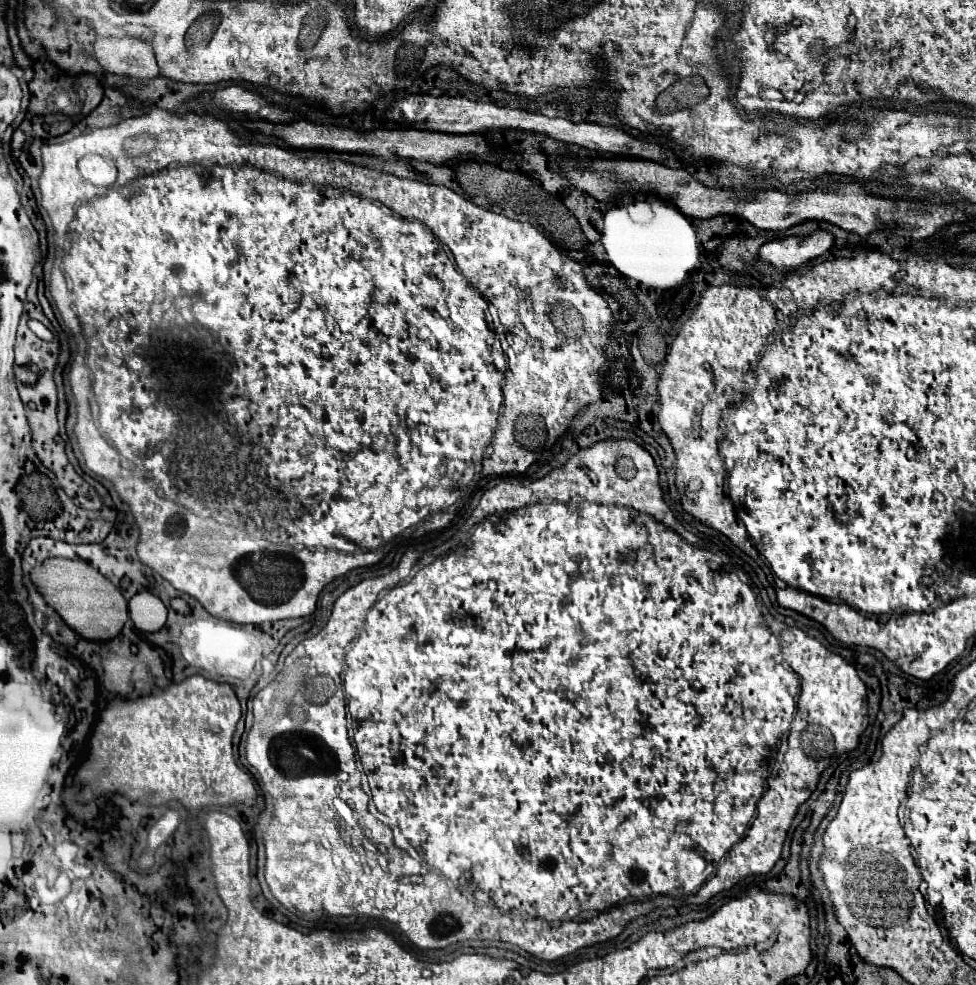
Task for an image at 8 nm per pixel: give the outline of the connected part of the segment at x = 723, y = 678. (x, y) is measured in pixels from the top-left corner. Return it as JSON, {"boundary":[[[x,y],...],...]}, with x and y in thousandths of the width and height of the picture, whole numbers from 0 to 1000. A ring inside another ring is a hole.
{"boundary":[[[619,446],[619,448],[613,448],[613,450],[609,450],[609,452],[607,452],[607,454],[600,454],[600,456],[594,456],[594,458],[592,458],[592,460],[590,460],[590,462],[586,462],[586,464],[584,464],[584,465],[583,465],[583,466],[582,466],[582,468],[580,468],[580,470],[578,470],[578,472],[574,472],[574,474],[570,474],[570,476],[566,476],[566,478],[564,478],[564,480],[561,480],[561,482],[559,482],[559,484],[555,484],[555,486],[551,486],[551,488],[547,488],[547,490],[543,490],[543,492],[527,492],[527,490],[512,490],[512,492],[508,492],[508,494],[504,494],[504,496],[500,496],[500,498],[498,498],[498,501],[496,501],[496,503],[494,503],[494,507],[492,507],[492,513],[490,513],[490,515],[488,515],[488,519],[486,519],[486,529],[488,529],[488,527],[494,527],[494,525],[498,525],[498,527],[496,527],[496,529],[492,529],[492,531],[490,531],[490,533],[488,533],[488,537],[486,537],[486,539],[484,539],[484,543],[482,543],[482,545],[480,545],[480,547],[477,547],[477,549],[475,549],[475,551],[471,551],[471,553],[467,553],[467,551],[465,551],[465,553],[463,553],[463,555],[461,555],[461,557],[459,557],[459,559],[455,559],[455,561],[451,561],[451,563],[447,563],[447,557],[445,557],[445,561],[443,561],[443,559],[439,559],[439,561],[436,561],[436,563],[439,563],[439,572],[430,572],[430,576],[428,576],[428,578],[426,578],[426,580],[424,580],[424,584],[422,584],[422,586],[420,586],[420,588],[418,588],[418,590],[416,590],[416,592],[412,592],[412,594],[406,594],[406,596],[402,596],[402,598],[400,598],[400,600],[398,600],[398,602],[395,602],[395,604],[393,604],[393,606],[391,606],[391,608],[389,608],[389,610],[387,610],[387,608],[388,608],[388,604],[389,604],[389,602],[390,602],[390,601],[391,601],[391,598],[395,598],[395,596],[398,596],[398,592],[393,592],[393,594],[389,594],[389,587],[390,587],[390,586],[389,586],[389,585],[387,585],[387,586],[381,586],[381,587],[378,587],[378,588],[375,588],[375,590],[369,590],[369,592],[367,592],[367,594],[363,594],[363,596],[359,596],[359,598],[357,598],[357,600],[355,600],[355,602],[352,602],[352,604],[348,604],[348,606],[346,606],[346,610],[344,610],[344,612],[342,612],[342,618],[340,618],[340,624],[338,624],[338,628],[336,628],[336,632],[334,632],[334,637],[332,637],[332,639],[330,639],[330,641],[326,641],[326,643],[324,643],[324,645],[322,645],[322,647],[316,647],[316,649],[311,649],[311,651],[309,651],[309,653],[305,653],[305,655],[303,655],[303,657],[301,657],[301,661],[299,661],[299,663],[297,663],[297,665],[295,665],[295,667],[293,667],[293,671],[291,671],[291,679],[289,679],[289,681],[287,681],[287,683],[285,683],[285,685],[283,685],[283,689],[281,689],[281,691],[279,691],[279,693],[275,693],[275,695],[273,695],[273,697],[270,697],[270,699],[268,699],[268,702],[266,702],[266,704],[264,704],[264,706],[262,706],[262,708],[260,708],[260,734],[258,734],[258,740],[256,740],[256,744],[254,744],[254,750],[252,750],[252,771],[254,771],[254,775],[256,775],[256,777],[258,777],[258,779],[260,779],[260,781],[262,781],[262,783],[264,783],[264,787],[266,787],[266,791],[268,791],[268,799],[270,799],[270,801],[273,801],[273,803],[275,803],[275,807],[277,807],[277,809],[279,809],[279,815],[281,815],[281,823],[279,823],[279,831],[277,831],[277,836],[275,836],[275,840],[273,840],[273,844],[270,844],[270,850],[268,850],[268,854],[270,854],[270,860],[273,860],[273,896],[275,896],[275,901],[277,901],[277,905],[279,905],[279,909],[281,909],[281,911],[283,911],[283,913],[285,913],[285,915],[287,915],[287,917],[289,917],[289,919],[291,919],[291,921],[293,921],[293,923],[297,923],[297,925],[299,925],[299,927],[301,927],[301,929],[305,929],[305,931],[311,931],[311,933],[326,933],[326,931],[330,931],[330,929],[338,929],[338,931],[359,931],[359,929],[371,929],[371,931],[383,931],[383,933],[395,933],[395,935],[400,935],[400,937],[404,937],[404,939],[408,939],[408,941],[410,941],[410,943],[412,943],[412,945],[414,945],[414,949],[416,949],[416,951],[418,951],[418,953],[420,953],[420,955],[422,955],[422,957],[424,957],[424,959],[426,959],[426,961],[430,961],[430,963],[453,963],[453,961],[459,961],[459,959],[463,959],[463,957],[469,957],[469,955],[475,955],[475,951],[477,951],[477,949],[480,949],[480,951],[484,951],[484,949],[490,949],[490,945],[492,945],[492,943],[494,943],[494,951],[496,951],[496,953],[508,953],[508,955],[518,955],[518,957],[525,957],[525,959],[531,959],[531,961],[533,961],[533,963],[537,963],[537,965],[541,965],[541,968],[543,968],[543,970],[547,970],[547,972],[551,972],[551,974],[559,974],[559,976],[568,976],[568,974],[574,974],[574,972],[578,972],[578,970],[582,970],[582,968],[586,968],[586,965],[590,965],[590,963],[594,963],[594,961],[600,961],[600,959],[607,959],[607,957],[611,957],[611,955],[619,955],[619,953],[625,953],[625,951],[631,951],[631,949],[633,949],[633,947],[635,947],[635,945],[637,945],[637,943],[639,943],[639,939],[641,939],[641,937],[643,937],[643,935],[648,935],[648,933],[652,933],[652,931],[654,931],[654,929],[660,929],[660,927],[664,927],[664,925],[666,925],[666,913],[660,913],[660,911],[666,911],[666,909],[674,909],[674,907],[680,907],[680,909],[697,909],[697,907],[709,907],[709,905],[711,905],[711,903],[715,903],[715,901],[717,901],[717,898],[719,898],[719,896],[721,896],[721,898],[719,898],[719,901],[717,901],[717,903],[715,903],[715,905],[713,905],[713,907],[711,907],[711,909],[709,909],[709,917],[713,917],[713,919],[719,919],[719,917],[723,917],[723,915],[725,915],[725,913],[727,913],[727,911],[732,911],[732,909],[734,909],[734,907],[738,907],[738,905],[744,905],[744,903],[750,903],[750,901],[752,901],[752,898],[754,898],[754,896],[756,896],[756,894],[758,894],[758,892],[762,892],[762,890],[764,890],[764,888],[785,888],[785,886],[789,886],[789,884],[791,884],[791,880],[793,880],[793,876],[795,876],[795,874],[797,874],[797,872],[799,872],[799,864],[801,864],[801,856],[803,856],[803,852],[805,852],[805,846],[807,846],[807,842],[809,842],[809,838],[811,838],[811,831],[814,831],[814,827],[816,827],[816,821],[818,821],[818,819],[820,819],[820,817],[822,817],[822,815],[824,815],[824,813],[826,813],[826,811],[828,811],[828,809],[830,809],[830,807],[832,807],[832,803],[834,803],[834,801],[836,801],[836,795],[838,795],[838,791],[840,791],[840,789],[838,789],[838,775],[840,775],[840,777],[842,777],[842,779],[844,779],[844,781],[846,781],[846,779],[848,779],[848,777],[850,777],[850,775],[852,775],[852,771],[855,771],[855,769],[859,769],[859,766],[863,766],[863,764],[867,764],[867,762],[873,762],[873,760],[877,760],[877,758],[879,758],[879,752],[881,752],[881,746],[883,746],[883,742],[885,742],[885,728],[887,728],[887,724],[889,724],[889,716],[887,716],[887,695],[885,695],[885,691],[883,691],[883,689],[881,689],[881,687],[879,687],[879,683],[877,683],[877,679],[875,679],[875,677],[873,677],[873,675],[871,675],[871,673],[867,673],[867,671],[865,671],[865,669],[863,669],[863,667],[861,667],[861,665],[857,665],[857,663],[853,663],[853,662],[851,662],[851,661],[849,661],[849,660],[848,660],[848,659],[846,659],[846,657],[844,657],[844,655],[842,655],[842,653],[840,653],[840,651],[836,651],[836,649],[834,649],[834,647],[830,647],[830,645],[828,645],[828,643],[824,643],[824,641],[820,641],[820,639],[816,639],[816,637],[811,637],[811,639],[809,639],[809,641],[811,641],[811,643],[814,643],[814,651],[809,651],[809,653],[805,653],[805,651],[799,651],[799,648],[797,648],[797,647],[795,647],[795,645],[791,645],[791,641],[789,641],[789,637],[787,637],[787,635],[785,635],[785,632],[784,632],[784,631],[783,631],[783,626],[781,626],[781,622],[779,622],[779,618],[777,618],[777,612],[775,612],[775,599],[773,599],[773,597],[772,597],[772,596],[770,596],[770,595],[769,595],[769,594],[766,594],[766,593],[764,593],[764,592],[760,592],[760,590],[758,590],[758,588],[756,588],[756,584],[754,584],[754,582],[752,582],[752,580],[744,580],[744,578],[742,578],[742,576],[740,576],[740,572],[738,572],[738,570],[736,570],[736,568],[734,568],[734,563],[732,563],[732,561],[730,561],[730,559],[727,559],[727,557],[726,557],[726,556],[724,556],[724,555],[722,555],[722,556],[721,556],[721,555],[715,555],[715,549],[714,549],[714,548],[720,548],[720,547],[719,547],[719,546],[717,546],[717,545],[716,545],[716,544],[714,544],[714,543],[712,543],[712,542],[710,542],[710,541],[708,541],[708,540],[707,540],[707,539],[705,539],[705,538],[703,538],[703,537],[702,537],[702,536],[701,536],[701,535],[700,535],[700,545],[698,545],[698,544],[697,544],[697,543],[696,543],[696,542],[695,542],[695,540],[694,540],[694,539],[693,539],[693,538],[692,538],[692,537],[690,537],[690,536],[686,536],[686,533],[691,533],[691,529],[693,529],[693,527],[691,527],[691,525],[689,525],[689,519],[686,519],[686,517],[684,517],[684,513],[682,513],[682,511],[680,511],[680,509],[678,509],[678,501],[676,501],[676,492],[674,492],[674,476],[672,476],[672,472],[670,472],[670,466],[668,466],[668,464],[666,464],[666,460],[664,460],[664,458],[662,458],[662,456],[658,456],[658,454],[656,454],[656,452],[654,452],[654,450],[652,450],[652,448],[648,448],[648,446]],[[590,503],[594,503],[594,505],[598,505],[598,507],[602,507],[602,509],[611,509],[611,511],[602,511],[602,509],[596,509],[596,511],[553,511],[553,509],[557,509],[557,507],[561,507],[561,509],[582,509],[582,507],[586,507],[586,505],[590,505]],[[367,643],[369,643],[369,647],[367,647],[367,649],[365,649],[365,653],[363,653],[363,657],[361,657],[361,659],[359,659],[359,661],[357,661],[357,663],[355,663],[355,675],[357,675],[357,679],[355,679],[355,683],[352,683],[352,699],[350,699],[350,687],[348,687],[348,683],[350,683],[350,671],[352,671],[352,657],[355,657],[355,655],[357,655],[357,651],[361,651],[361,649],[363,649],[363,647],[365,647],[365,645],[367,645]],[[352,706],[355,706],[355,712],[357,712],[357,722],[359,722],[359,726],[361,726],[361,730],[363,730],[363,732],[365,732],[365,738],[367,738],[367,740],[363,740],[363,752],[365,752],[365,762],[367,762],[367,769],[369,769],[369,775],[371,775],[371,779],[370,779],[370,781],[371,781],[371,789],[370,789],[370,792],[369,792],[369,783],[367,783],[367,779],[365,779],[365,766],[363,766],[363,760],[361,760],[361,756],[359,756],[359,752],[357,752],[357,742],[355,742],[355,716],[352,716]],[[795,762],[797,762],[797,785],[795,785],[795,787],[789,787],[789,775],[791,775],[791,769],[793,769],[793,764],[795,764]],[[529,779],[531,779],[531,781],[541,781],[541,793],[539,793],[539,789],[537,789],[537,787],[535,787],[535,785],[531,785],[531,783],[529,783]],[[372,789],[375,789],[375,791],[376,791],[376,795],[377,795],[377,800],[375,800],[375,799],[374,799],[374,800],[373,800],[373,799],[372,799],[372,798],[371,798],[371,794],[372,794]],[[641,791],[648,791],[648,799],[645,799],[645,805],[643,805],[643,801],[641,801]],[[775,815],[777,815],[777,827],[775,827],[775,831],[773,831],[773,836],[770,836],[770,840],[768,840],[768,842],[766,842],[766,836],[768,836],[768,831],[770,831],[770,827],[773,827],[773,825],[775,825]],[[598,923],[613,923],[613,925],[615,925],[615,927],[609,927],[609,929],[607,929],[607,931],[600,931],[600,933],[588,933],[588,931],[590,931],[590,929],[592,929],[592,927],[594,927],[594,925],[598,925]],[[516,927],[520,927],[520,929],[529,929],[529,931],[553,931],[553,933],[523,933],[523,931],[520,931],[520,929],[516,929]],[[568,933],[588,933],[588,935],[594,935],[594,941],[584,941],[584,937],[576,937],[576,939],[568,939],[568,937],[561,937],[561,935],[568,935]]]}

